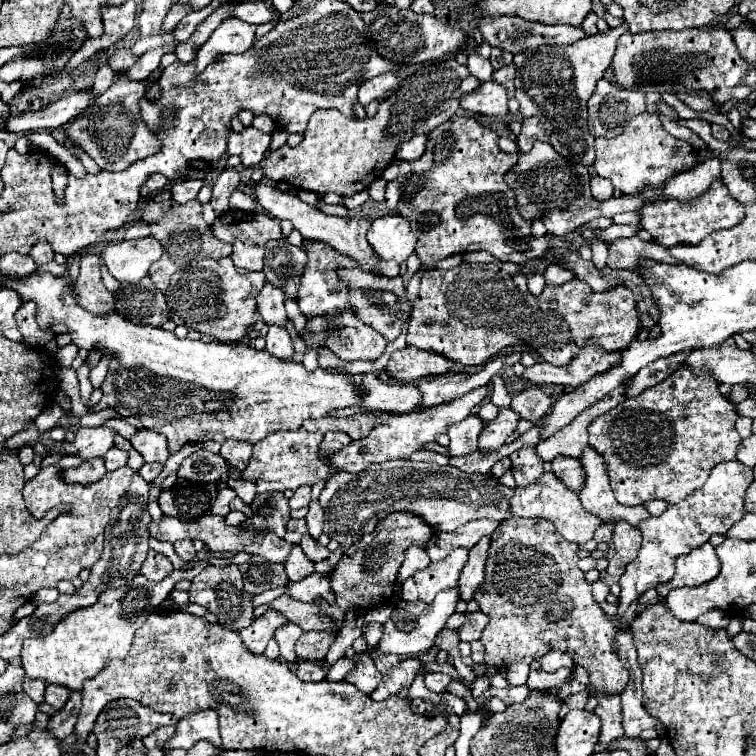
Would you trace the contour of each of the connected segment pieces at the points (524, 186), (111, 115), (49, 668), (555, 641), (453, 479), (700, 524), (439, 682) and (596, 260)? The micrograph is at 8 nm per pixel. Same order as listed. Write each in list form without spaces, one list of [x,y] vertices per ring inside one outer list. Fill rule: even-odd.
[[[502,135],[498,139],[500,147],[508,153],[518,153],[518,165],[506,175],[508,185],[514,189],[518,197],[518,209],[522,217],[534,221],[534,219],[544,219],[544,225],[550,235],[566,235],[584,223],[588,223],[594,217],[614,217],[614,215],[638,211],[644,203],[642,195],[623,195],[619,198],[611,197],[606,201],[598,201],[590,193],[590,171],[584,169],[582,165],[572,165],[570,161],[564,161],[564,157],[558,157],[554,147],[550,143],[536,143],[530,153],[520,153],[516,143]]]
[[[152,73],[148,81],[128,81],[124,77],[114,79],[112,87],[104,91],[94,105],[76,121],[70,121],[70,125],[64,129],[66,141],[80,147],[86,155],[90,155],[100,169],[104,171],[124,171],[128,165],[146,159],[150,155],[156,155],[162,149],[160,139],[156,133],[144,123],[140,117],[140,97],[146,93],[146,85],[156,81],[160,73]]]
[[[237,553],[231,559],[210,556],[198,567],[190,571],[174,571],[172,575],[168,575],[168,579],[158,583],[148,581],[144,575],[136,575],[132,583],[126,583],[118,589],[104,589],[94,605],[68,613],[62,621],[56,623],[52,633],[38,639],[24,639],[22,665],[26,675],[32,679],[44,679],[48,683],[66,685],[72,691],[80,691],[84,681],[100,673],[100,669],[104,669],[108,661],[124,659],[128,655],[136,629],[140,629],[146,617],[170,595],[176,581],[192,579],[198,571],[208,566],[225,567],[230,564],[247,563],[250,557],[252,555],[248,553]]]
[[[508,519],[504,525],[500,525],[494,533],[492,533],[492,543],[490,543],[490,551],[488,551],[488,561],[486,561],[486,579],[484,583],[474,591],[474,601],[480,605],[480,611],[482,613],[488,613],[490,615],[490,623],[488,623],[488,629],[484,629],[482,633],[482,645],[486,647],[486,657],[484,657],[484,663],[486,665],[492,665],[496,669],[506,669],[514,663],[530,663],[532,659],[540,659],[542,655],[546,655],[548,651],[556,649],[556,651],[562,651],[562,653],[568,653],[574,657],[574,663],[580,665],[580,667],[586,667],[588,675],[590,675],[590,685],[598,691],[598,693],[604,693],[604,695],[620,695],[626,685],[628,685],[628,671],[622,667],[622,661],[618,659],[618,655],[612,651],[612,643],[614,643],[614,635],[618,631],[616,625],[612,625],[608,619],[606,619],[606,613],[600,609],[600,605],[594,601],[592,597],[592,587],[590,583],[586,583],[584,579],[584,573],[576,567],[578,563],[578,545],[576,543],[570,543],[566,541],[558,531],[556,527],[546,521],[546,519]]]
[[[386,461],[370,465],[358,475],[338,473],[322,489],[318,498],[326,511],[324,533],[348,547],[360,541],[362,535],[372,533],[378,521],[390,513],[410,511],[436,529],[452,531],[474,519],[506,521],[510,517],[510,497],[514,489],[498,483],[496,477],[482,473],[464,473],[452,465],[414,463],[414,461]]]
[[[736,459],[722,461],[710,471],[708,481],[700,489],[694,489],[682,501],[668,505],[668,509],[660,517],[648,517],[638,525],[638,529],[642,531],[640,551],[638,551],[636,559],[632,559],[626,565],[626,571],[618,581],[622,587],[622,593],[618,597],[620,599],[618,615],[624,621],[622,627],[630,627],[634,611],[638,607],[638,599],[644,591],[654,589],[656,585],[672,579],[676,557],[680,557],[682,553],[686,555],[694,547],[704,545],[714,533],[724,535],[734,523],[738,523],[746,515],[744,493],[752,481],[754,481],[754,475],[752,475],[750,467],[742,465]]]
[[[428,673],[428,675],[424,675],[424,685],[434,693],[442,693],[450,681],[452,681],[452,677],[444,675],[444,673]]]
[[[592,241],[592,263],[596,265],[596,269],[606,267],[606,257],[608,257],[608,243],[606,241]]]

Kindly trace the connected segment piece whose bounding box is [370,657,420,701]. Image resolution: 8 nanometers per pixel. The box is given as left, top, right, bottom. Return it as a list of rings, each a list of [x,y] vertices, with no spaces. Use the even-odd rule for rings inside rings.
[[[414,657],[402,659],[398,665],[394,665],[392,669],[386,671],[386,675],[382,677],[382,683],[370,693],[370,699],[384,701],[386,697],[396,695],[400,689],[410,687],[412,681],[414,681],[414,677],[416,677],[418,667],[420,667],[418,659],[414,659]]]

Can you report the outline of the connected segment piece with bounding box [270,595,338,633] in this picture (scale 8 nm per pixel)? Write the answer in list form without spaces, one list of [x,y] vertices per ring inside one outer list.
[[[282,595],[270,603],[272,609],[280,611],[288,621],[296,623],[302,631],[326,631],[326,633],[338,633],[334,619],[320,611],[316,603],[302,603],[292,599],[290,595]]]

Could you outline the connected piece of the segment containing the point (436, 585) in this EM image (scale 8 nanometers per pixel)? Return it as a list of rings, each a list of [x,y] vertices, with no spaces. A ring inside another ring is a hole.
[[[454,549],[446,559],[434,561],[424,569],[418,569],[412,577],[418,587],[419,599],[424,603],[432,603],[436,593],[450,589],[458,583],[460,571],[468,561],[466,549]]]

